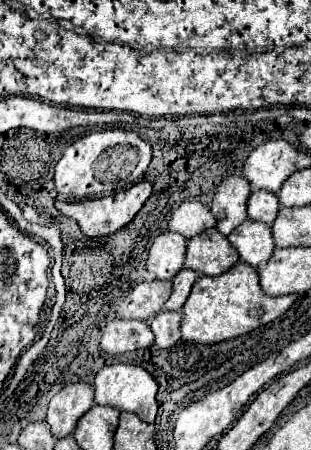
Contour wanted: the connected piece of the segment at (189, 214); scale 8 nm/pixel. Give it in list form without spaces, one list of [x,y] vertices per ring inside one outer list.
[[[182,203],[174,211],[174,215],[168,223],[168,229],[182,233],[186,239],[192,239],[200,231],[206,231],[214,225],[216,225],[216,217],[204,203],[200,203],[200,205],[184,205]]]

